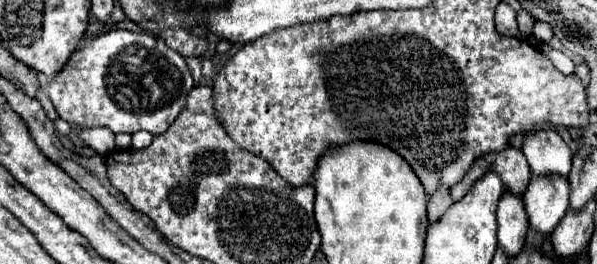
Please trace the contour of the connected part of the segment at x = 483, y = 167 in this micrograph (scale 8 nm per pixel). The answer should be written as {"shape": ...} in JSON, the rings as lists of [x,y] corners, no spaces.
{"shape":[[[509,147],[509,151],[503,151],[503,155],[487,155],[487,157],[481,157],[477,159],[477,163],[473,163],[469,175],[465,177],[465,181],[459,183],[459,187],[453,187],[451,195],[453,195],[453,201],[461,201],[467,191],[479,181],[483,179],[489,171],[497,173],[505,185],[505,189],[513,195],[525,195],[527,191],[527,185],[529,185],[529,165],[525,163],[525,155],[515,149],[515,147]]]}

